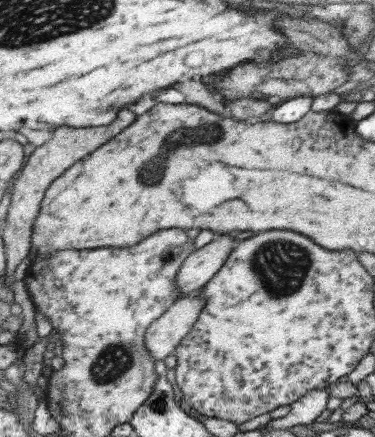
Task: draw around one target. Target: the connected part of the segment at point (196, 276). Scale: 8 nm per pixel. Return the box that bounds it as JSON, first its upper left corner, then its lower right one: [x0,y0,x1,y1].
[174,233,237,298]

